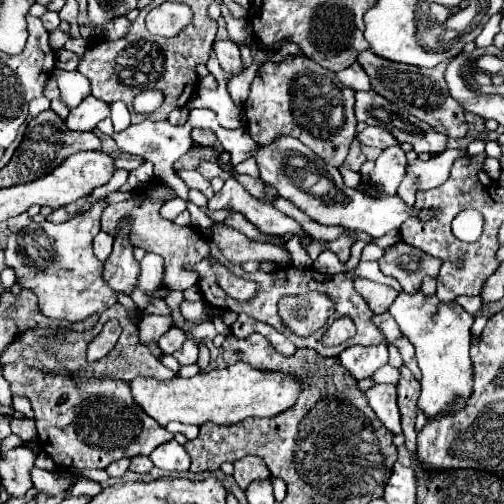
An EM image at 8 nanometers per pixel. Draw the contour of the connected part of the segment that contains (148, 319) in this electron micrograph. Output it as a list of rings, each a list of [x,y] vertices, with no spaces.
[[[144,314],[142,316],[142,322],[138,324],[138,330],[140,330],[140,340],[148,346],[148,340],[156,340],[168,332],[168,328],[172,328],[172,318],[170,316],[150,316],[150,314]]]

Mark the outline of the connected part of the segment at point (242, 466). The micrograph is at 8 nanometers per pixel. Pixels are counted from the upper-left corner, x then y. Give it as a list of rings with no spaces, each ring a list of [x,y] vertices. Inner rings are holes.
[[[244,456],[244,458],[234,462],[234,474],[232,476],[234,476],[236,484],[244,490],[250,482],[268,478],[270,472],[268,472],[268,468],[264,468],[264,464],[260,464],[258,456]]]

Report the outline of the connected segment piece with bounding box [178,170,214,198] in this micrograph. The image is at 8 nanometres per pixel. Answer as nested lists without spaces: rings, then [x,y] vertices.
[[[178,170],[178,176],[180,176],[190,188],[200,190],[206,198],[212,198],[212,196],[214,196],[210,182],[208,182],[204,176],[200,176],[196,170]]]

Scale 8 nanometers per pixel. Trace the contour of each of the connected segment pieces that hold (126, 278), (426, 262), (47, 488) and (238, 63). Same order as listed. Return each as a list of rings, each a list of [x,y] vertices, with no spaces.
[[[120,234],[114,240],[112,254],[106,260],[106,270],[104,270],[104,280],[112,290],[118,294],[132,294],[132,290],[138,286],[138,276],[140,276],[140,264],[132,256],[132,246],[128,244],[128,236]]]
[[[402,240],[388,246],[378,264],[386,276],[396,278],[408,292],[416,292],[416,288],[420,288],[420,280],[424,276],[436,276],[440,268],[436,258],[408,246]]]
[[[32,468],[30,472],[30,478],[32,478],[32,484],[34,488],[38,488],[40,492],[44,494],[60,494],[60,492],[68,492],[70,490],[70,478],[68,474],[60,474],[60,476],[54,476],[52,472],[46,472],[46,470],[40,470],[40,468]]]
[[[216,38],[212,44],[216,58],[220,66],[230,72],[230,74],[240,74],[242,72],[242,60],[240,60],[240,50],[232,40],[220,40]]]

